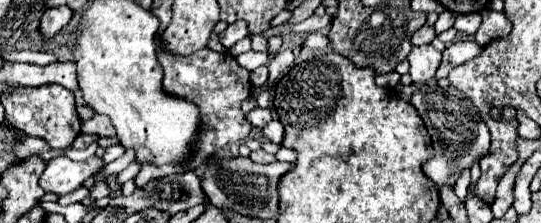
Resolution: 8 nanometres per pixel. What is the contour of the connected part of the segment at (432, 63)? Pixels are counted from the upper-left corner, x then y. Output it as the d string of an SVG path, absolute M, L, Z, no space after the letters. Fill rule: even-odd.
M431 44L425 46L413 46L411 54L407 56L411 64L411 78L415 84L427 84L433 80L439 64L441 64L441 52L435 50Z

